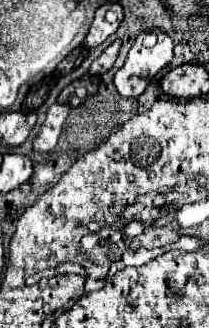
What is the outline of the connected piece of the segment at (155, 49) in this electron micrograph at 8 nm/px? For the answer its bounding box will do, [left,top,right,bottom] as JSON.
[115,31,173,97]

